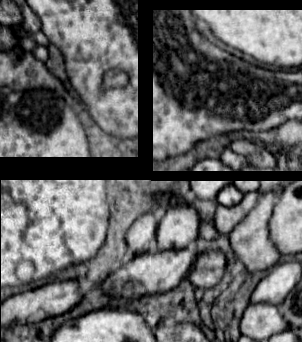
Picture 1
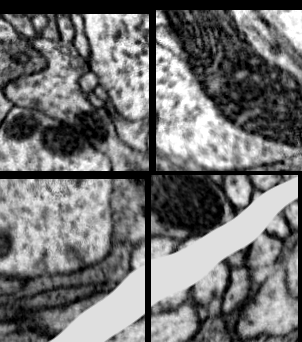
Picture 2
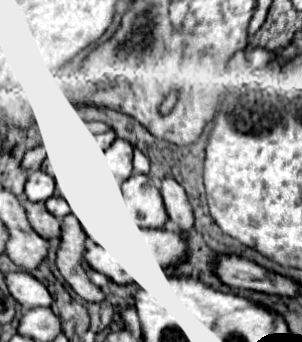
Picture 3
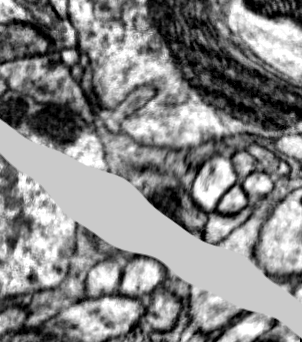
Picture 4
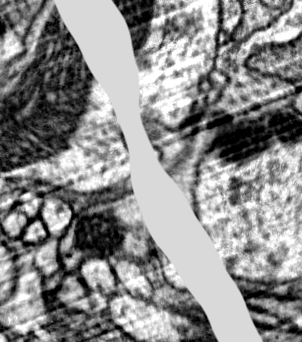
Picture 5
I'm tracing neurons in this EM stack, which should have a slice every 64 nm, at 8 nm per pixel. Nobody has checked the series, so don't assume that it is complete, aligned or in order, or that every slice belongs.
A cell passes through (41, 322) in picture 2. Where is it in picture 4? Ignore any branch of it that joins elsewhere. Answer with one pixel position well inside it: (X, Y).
(92, 321)

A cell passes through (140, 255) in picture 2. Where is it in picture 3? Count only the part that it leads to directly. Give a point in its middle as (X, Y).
(177, 207)

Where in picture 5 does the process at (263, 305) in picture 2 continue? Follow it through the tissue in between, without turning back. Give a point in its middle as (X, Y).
(23, 308)

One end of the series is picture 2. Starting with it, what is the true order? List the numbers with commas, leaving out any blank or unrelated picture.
2, 5, 4, 1, 3

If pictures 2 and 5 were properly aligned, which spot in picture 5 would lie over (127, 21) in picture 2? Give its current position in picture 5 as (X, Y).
(176, 18)

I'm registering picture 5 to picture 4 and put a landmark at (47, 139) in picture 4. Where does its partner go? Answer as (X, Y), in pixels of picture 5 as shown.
(246, 157)

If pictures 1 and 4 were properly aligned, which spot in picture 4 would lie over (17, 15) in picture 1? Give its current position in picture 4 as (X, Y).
(57, 23)

